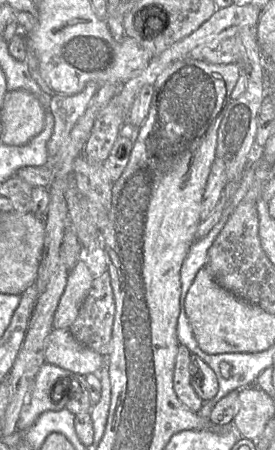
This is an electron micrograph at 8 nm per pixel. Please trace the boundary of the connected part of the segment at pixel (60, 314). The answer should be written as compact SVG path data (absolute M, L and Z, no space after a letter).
M83 258L71 270L65 290L53 317L53 329L68 329L76 320L94 277Z

